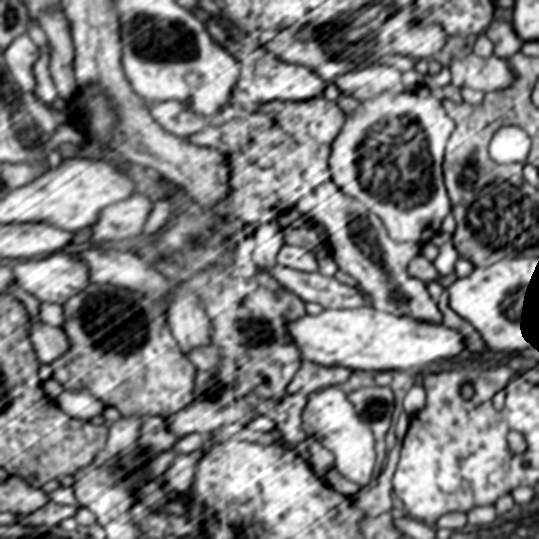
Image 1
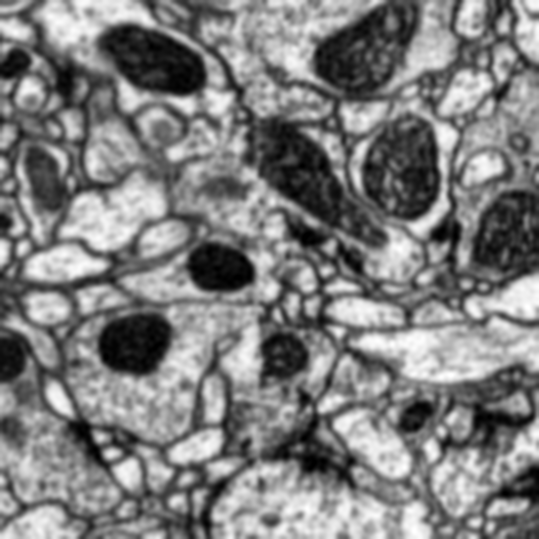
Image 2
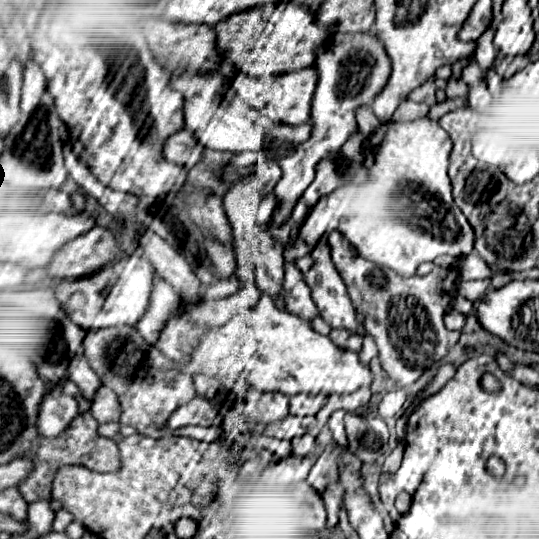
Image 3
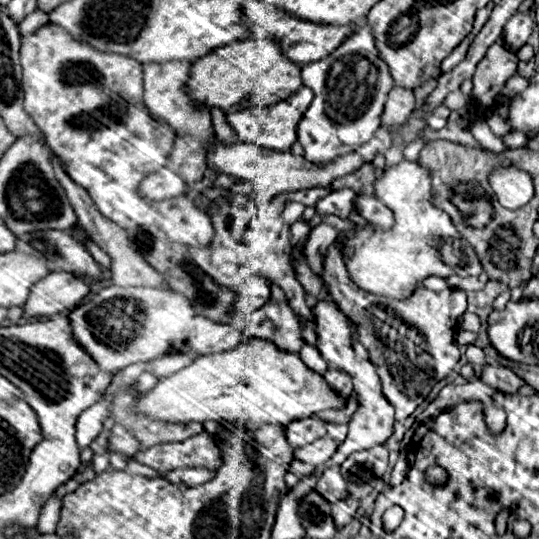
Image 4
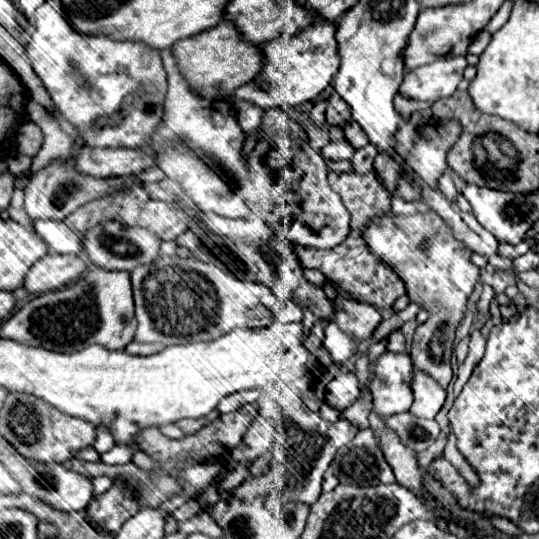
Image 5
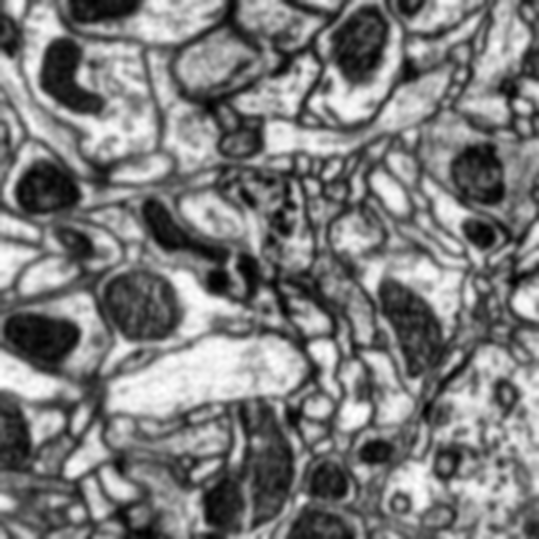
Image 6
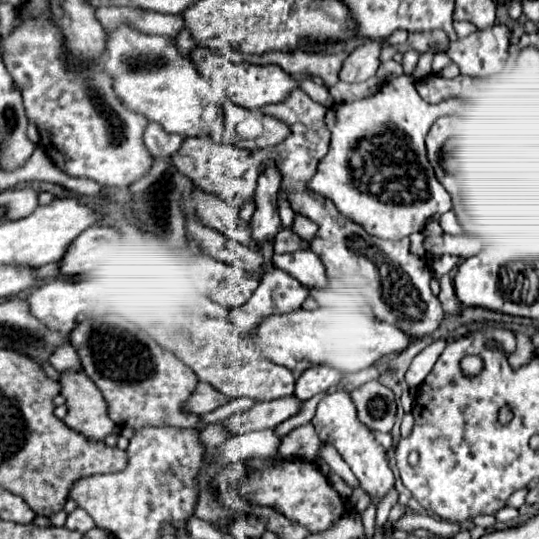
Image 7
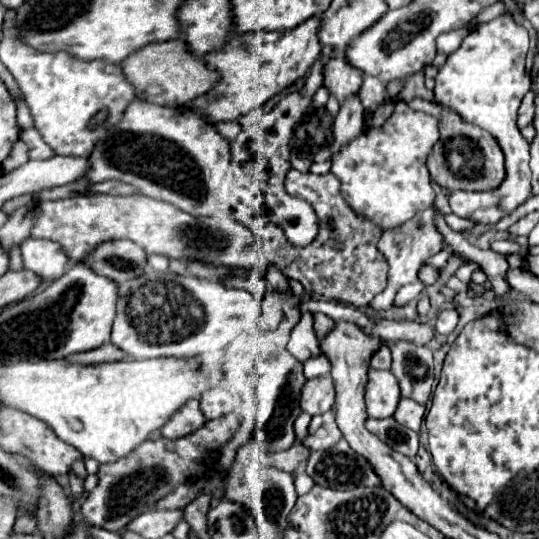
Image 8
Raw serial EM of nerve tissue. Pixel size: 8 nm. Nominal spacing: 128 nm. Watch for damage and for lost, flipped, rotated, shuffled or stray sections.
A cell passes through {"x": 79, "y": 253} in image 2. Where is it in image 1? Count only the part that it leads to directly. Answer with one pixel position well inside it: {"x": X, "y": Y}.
{"x": 21, "y": 240}

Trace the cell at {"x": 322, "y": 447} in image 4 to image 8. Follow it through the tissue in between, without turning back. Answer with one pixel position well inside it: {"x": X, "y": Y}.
{"x": 383, "y": 392}

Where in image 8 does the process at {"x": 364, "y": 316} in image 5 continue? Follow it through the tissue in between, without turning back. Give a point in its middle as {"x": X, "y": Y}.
{"x": 349, "y": 350}

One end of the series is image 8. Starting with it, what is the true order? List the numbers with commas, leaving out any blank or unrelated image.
8, 5, 6, 4, 3, 7, 1, 2

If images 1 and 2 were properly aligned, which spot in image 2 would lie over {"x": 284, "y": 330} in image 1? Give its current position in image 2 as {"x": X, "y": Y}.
{"x": 307, "y": 350}

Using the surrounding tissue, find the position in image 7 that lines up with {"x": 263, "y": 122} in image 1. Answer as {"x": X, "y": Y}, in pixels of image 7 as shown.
{"x": 244, "y": 130}

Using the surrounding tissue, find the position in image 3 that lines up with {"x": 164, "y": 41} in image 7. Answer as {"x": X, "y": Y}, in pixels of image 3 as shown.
{"x": 205, "y": 48}

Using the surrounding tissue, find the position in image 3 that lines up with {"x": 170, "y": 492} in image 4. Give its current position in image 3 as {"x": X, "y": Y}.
{"x": 168, "y": 460}

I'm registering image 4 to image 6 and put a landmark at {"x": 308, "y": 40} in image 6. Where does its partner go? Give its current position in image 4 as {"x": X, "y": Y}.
{"x": 301, "y": 64}

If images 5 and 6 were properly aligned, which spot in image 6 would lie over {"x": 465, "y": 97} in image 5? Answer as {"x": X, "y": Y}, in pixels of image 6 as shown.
{"x": 445, "y": 115}

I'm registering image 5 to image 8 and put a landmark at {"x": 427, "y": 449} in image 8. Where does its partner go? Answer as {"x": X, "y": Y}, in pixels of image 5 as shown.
{"x": 449, "y": 446}

